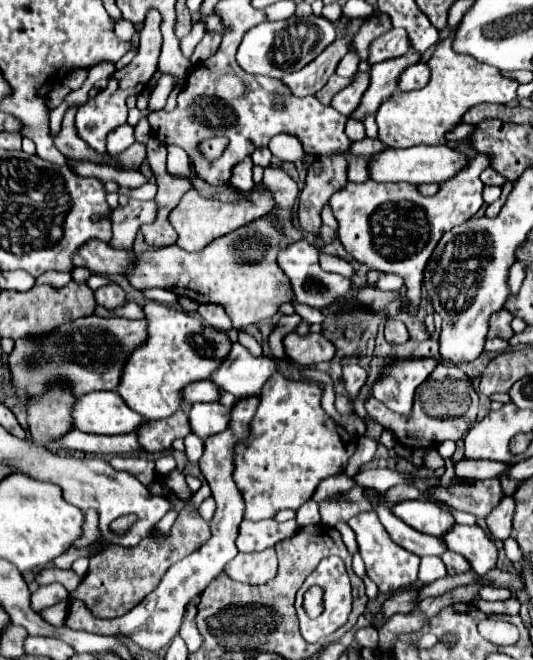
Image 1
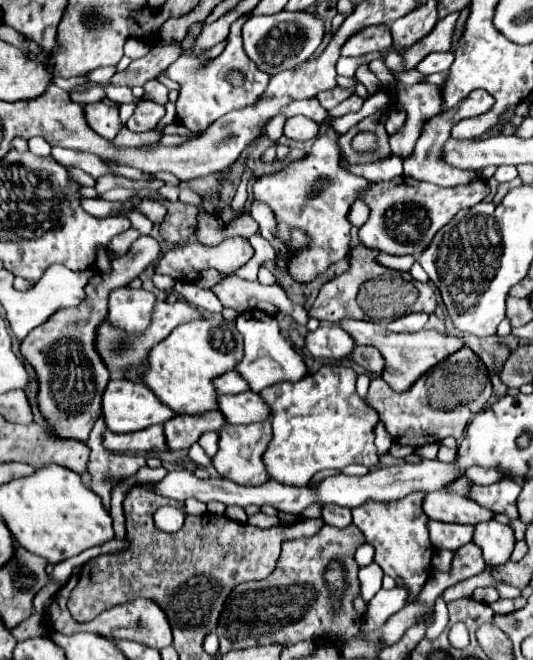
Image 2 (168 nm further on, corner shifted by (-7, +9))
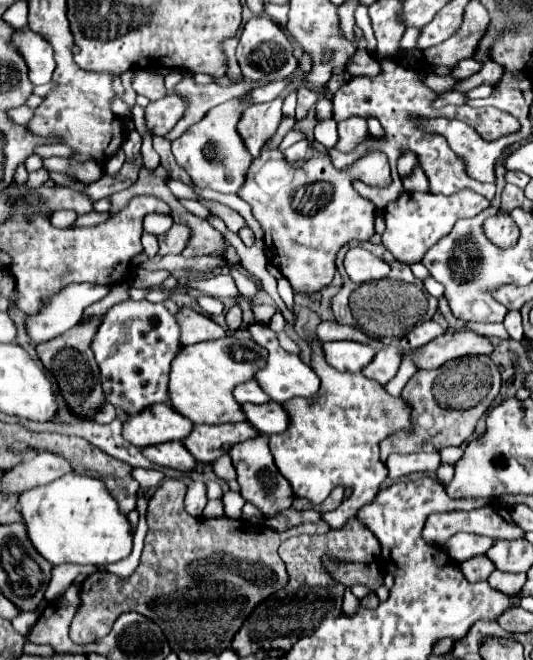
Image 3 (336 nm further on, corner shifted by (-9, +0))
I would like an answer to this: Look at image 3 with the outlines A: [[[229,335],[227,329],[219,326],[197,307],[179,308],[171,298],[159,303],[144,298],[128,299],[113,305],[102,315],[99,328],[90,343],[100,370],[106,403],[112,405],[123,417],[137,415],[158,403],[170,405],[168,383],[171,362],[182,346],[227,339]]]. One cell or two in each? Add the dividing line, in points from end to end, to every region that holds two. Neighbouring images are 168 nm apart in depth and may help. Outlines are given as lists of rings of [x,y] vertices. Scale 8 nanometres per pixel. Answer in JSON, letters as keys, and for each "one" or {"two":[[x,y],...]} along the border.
{"A":{"two":[[180,308],[175,317],[179,327],[179,341],[182,345]]}}

